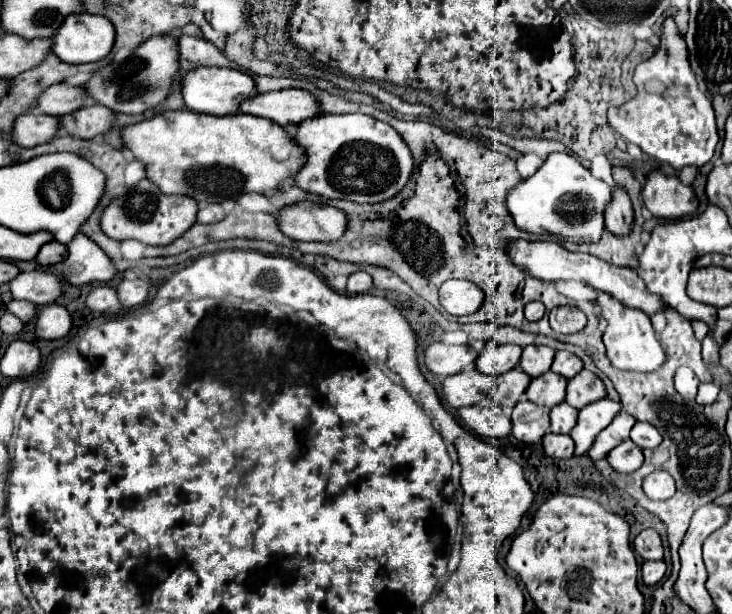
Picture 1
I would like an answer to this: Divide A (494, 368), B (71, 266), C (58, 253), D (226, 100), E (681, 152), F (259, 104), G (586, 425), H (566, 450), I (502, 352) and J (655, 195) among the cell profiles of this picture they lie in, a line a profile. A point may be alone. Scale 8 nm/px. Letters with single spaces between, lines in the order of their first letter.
A I
B
C
D
E
F
G
H
J

